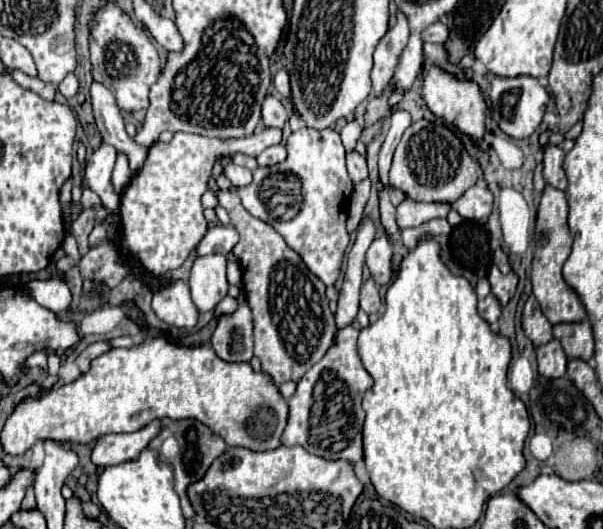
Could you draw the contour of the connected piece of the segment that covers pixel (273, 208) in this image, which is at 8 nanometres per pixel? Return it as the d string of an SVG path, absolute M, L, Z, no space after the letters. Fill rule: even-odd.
M301 129L287 139L287 159L271 167L257 167L247 187L235 187L243 207L257 219L269 223L297 251L311 273L325 285L335 285L349 233L345 229L347 203L353 191L345 167L345 149L335 129Z

